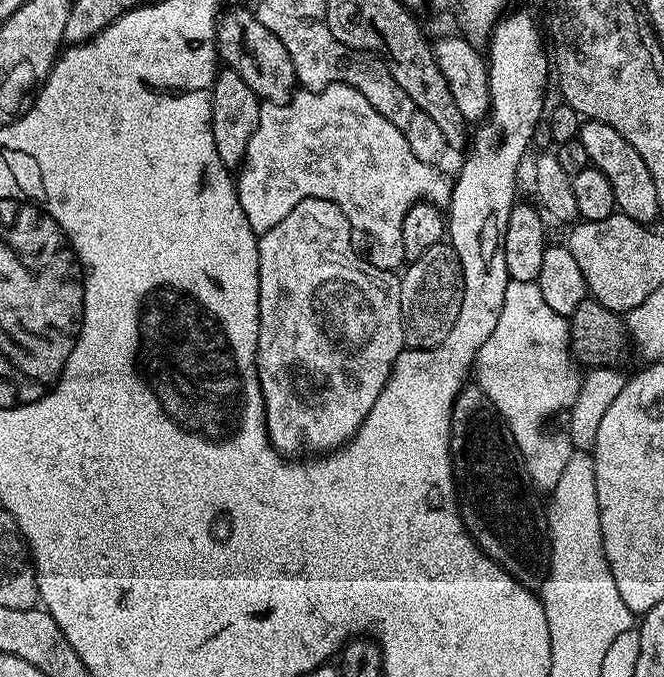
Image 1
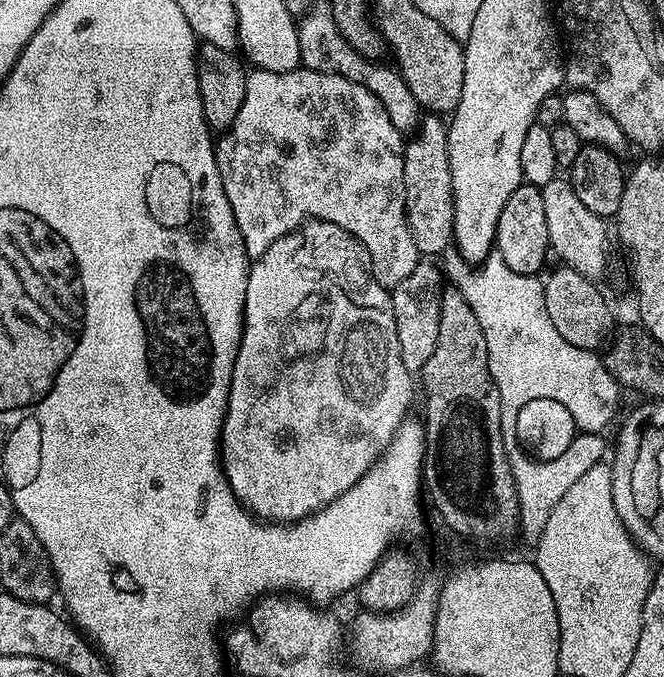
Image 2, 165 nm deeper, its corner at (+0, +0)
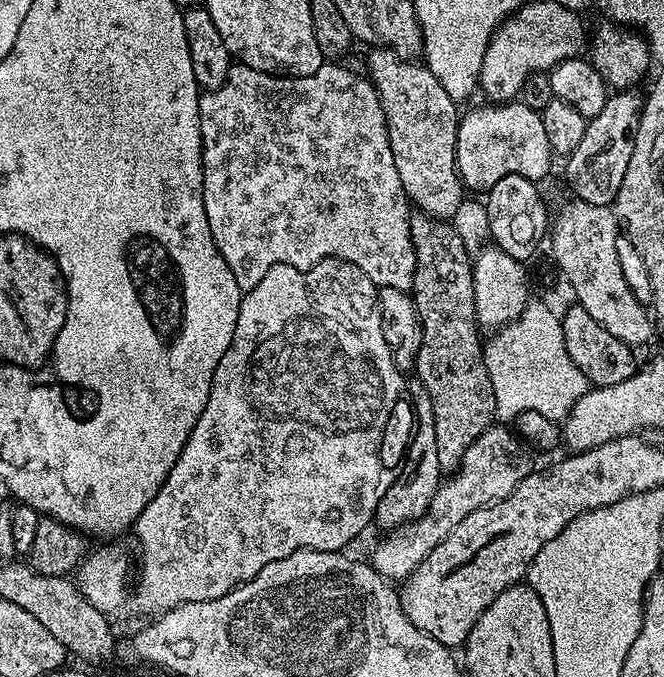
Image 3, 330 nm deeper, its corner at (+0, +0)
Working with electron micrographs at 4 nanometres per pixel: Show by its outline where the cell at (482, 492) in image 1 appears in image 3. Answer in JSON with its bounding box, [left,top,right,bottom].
[410,210,496,474]

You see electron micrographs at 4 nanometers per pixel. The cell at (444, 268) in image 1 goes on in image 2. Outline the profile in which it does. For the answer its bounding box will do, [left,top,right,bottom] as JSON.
[391,262,446,374]

